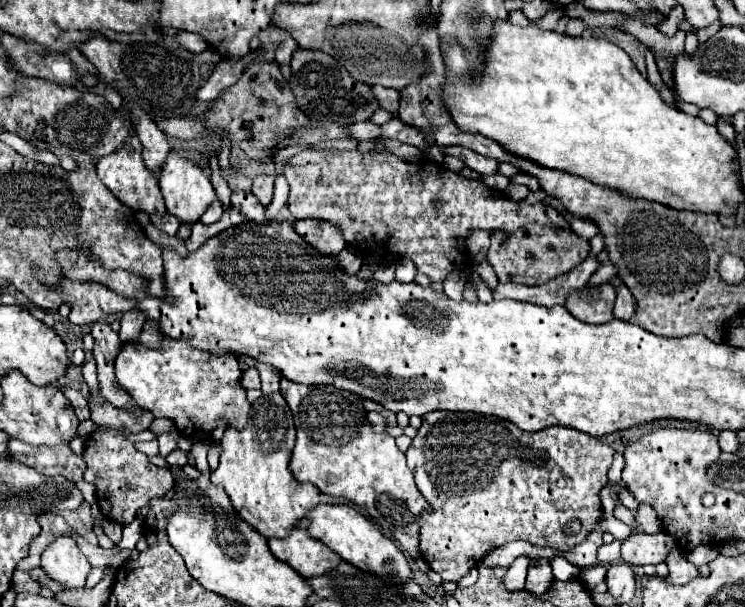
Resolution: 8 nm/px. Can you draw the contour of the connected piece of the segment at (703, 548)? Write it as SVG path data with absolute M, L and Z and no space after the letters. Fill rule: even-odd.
M700 545L686 555L686 559L696 567L709 564L719 555L719 550L713 545Z

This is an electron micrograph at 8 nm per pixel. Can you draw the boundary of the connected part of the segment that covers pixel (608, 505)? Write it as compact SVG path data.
M613 485L613 489L605 487L605 489L601 491L599 497L601 497L601 501L603 501L605 515L611 515L611 513L613 513L613 507L615 507L615 499L613 499L613 495L617 495L621 489L623 489L623 485Z

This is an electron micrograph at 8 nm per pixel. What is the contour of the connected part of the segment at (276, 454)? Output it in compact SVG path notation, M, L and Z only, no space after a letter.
M281 393L261 395L251 405L249 421L241 431L235 427L225 429L219 467L211 471L211 483L221 485L237 513L265 537L285 537L319 503L319 489L309 483L299 483L289 469L293 445L295 425L285 397Z

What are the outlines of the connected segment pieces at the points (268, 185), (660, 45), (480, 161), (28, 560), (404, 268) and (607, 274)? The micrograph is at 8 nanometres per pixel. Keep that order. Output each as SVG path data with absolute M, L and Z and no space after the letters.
M259 175L255 177L253 181L253 195L263 203L263 205L269 205L271 203L271 197L273 197L273 181L275 181L275 175Z
M623 13L621 29L627 31L627 33L631 33L641 43L645 43L647 47L653 49L655 59L657 59L657 65L659 65L659 71L661 71L667 87L671 89L671 69L673 69L675 57L683 51L686 32L683 29L679 29L673 37L667 37L661 31L657 31L657 27L645 25L641 19L637 19L633 15L625 15L625 13Z
M447 147L447 149L443 149L443 153L461 159L469 169L477 171L479 175L497 173L497 161L495 159L489 159L485 155L477 155L475 151L469 151L465 147Z
M53 513L39 515L37 521L39 521L39 525L41 525L41 533L33 539L29 554L17 565L16 569L31 571L33 567L40 566L41 553L43 553L43 549L47 547L47 543L49 543L51 539L55 539L57 535L61 535L63 531L67 531L67 533L73 531L73 529L67 525L67 521L65 521L63 517L55 517Z
M403 259L397 263L395 280L401 283L410 283L414 281L416 273L417 269L412 261Z
M603 263L591 277L591 285L601 285L605 281L611 281L617 275L617 267L613 267L613 263Z

